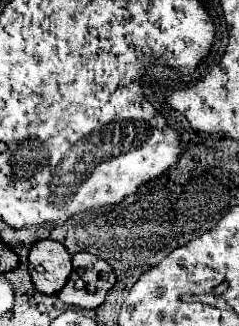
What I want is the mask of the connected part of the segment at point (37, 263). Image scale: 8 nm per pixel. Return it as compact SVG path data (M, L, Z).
M36 241L28 253L28 271L34 287L44 295L56 295L68 281L72 255L58 241Z

